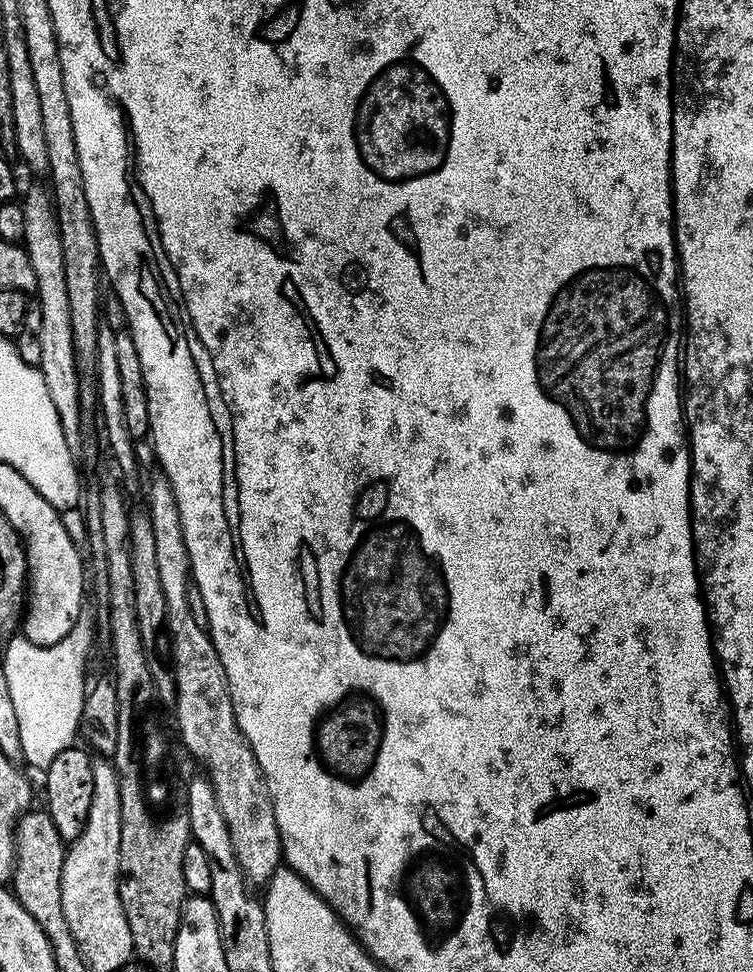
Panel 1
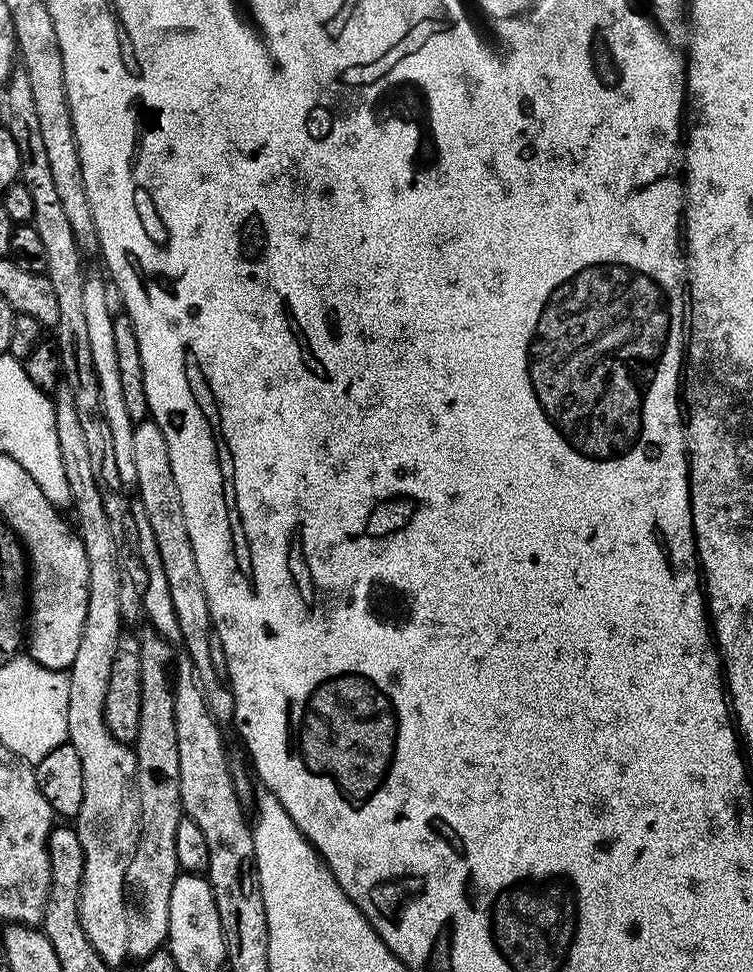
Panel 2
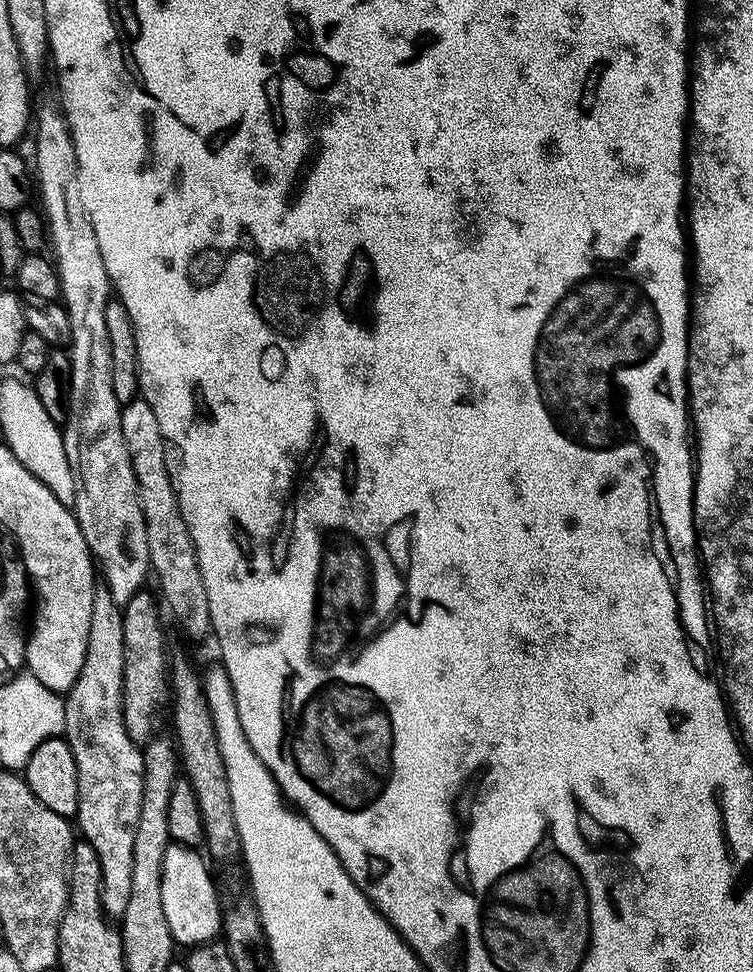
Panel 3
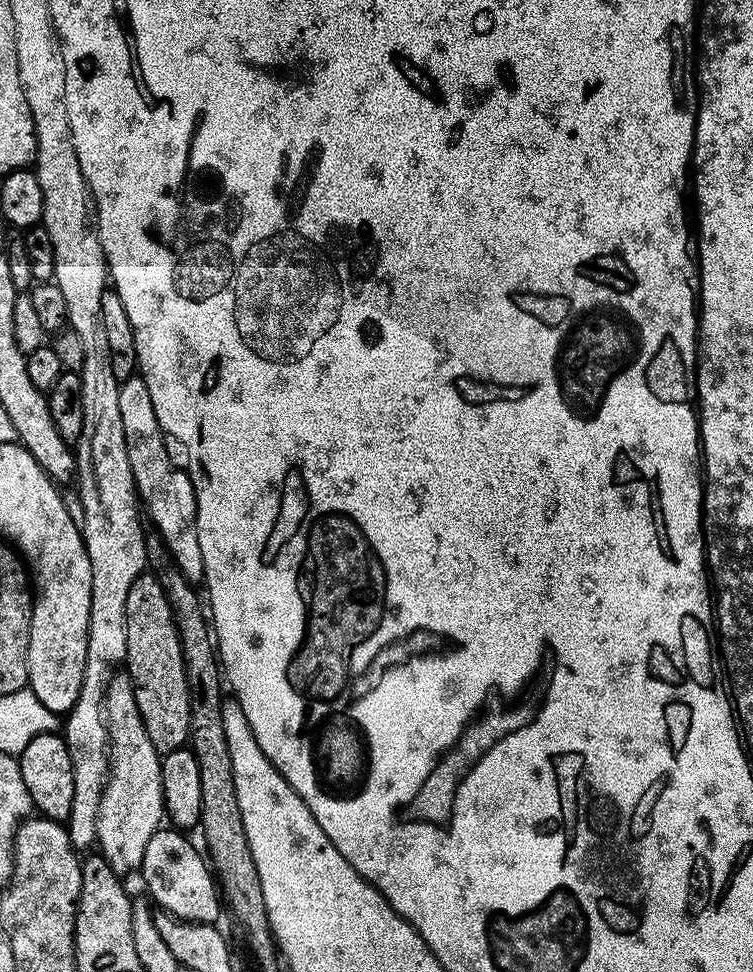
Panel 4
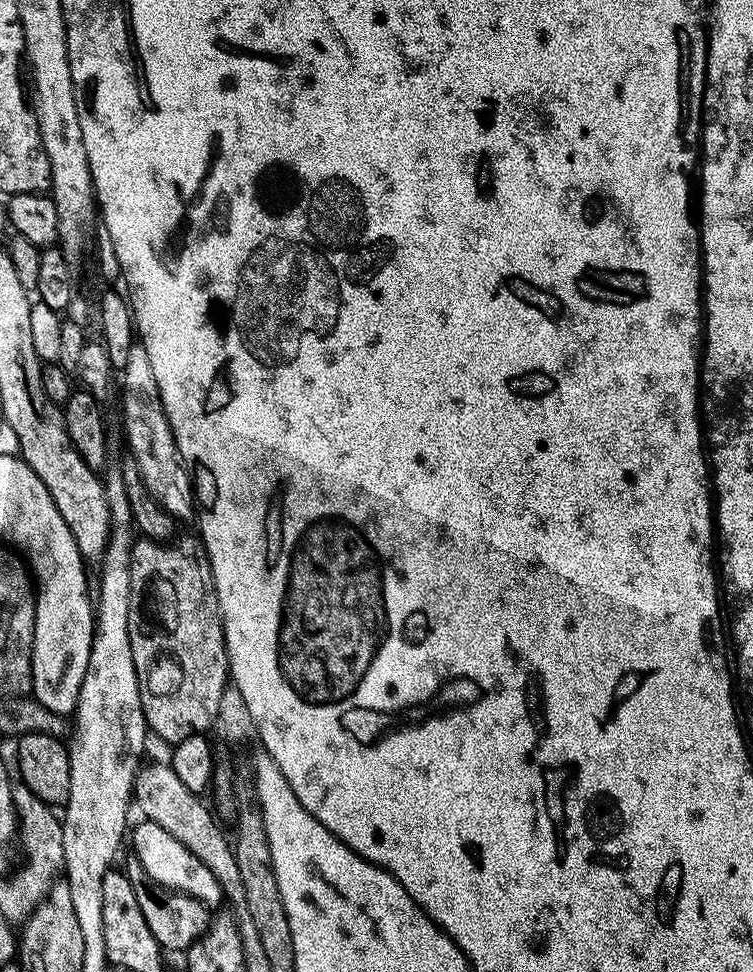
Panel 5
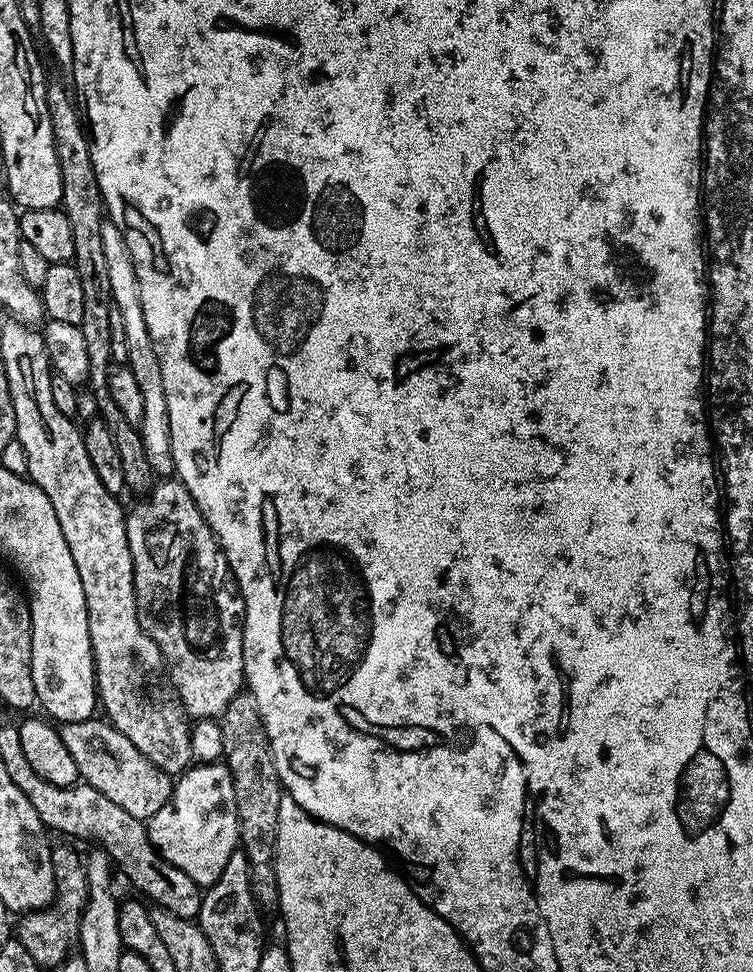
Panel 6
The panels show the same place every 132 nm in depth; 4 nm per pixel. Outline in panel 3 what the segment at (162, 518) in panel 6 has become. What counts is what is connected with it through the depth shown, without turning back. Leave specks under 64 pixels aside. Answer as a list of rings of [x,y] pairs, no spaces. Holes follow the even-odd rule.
[[[141,590],[134,594],[134,598],[130,598],[130,602],[122,605],[124,617],[122,618],[122,642],[124,643],[124,665],[122,666],[122,718],[126,722],[126,734],[130,734],[130,738],[138,745],[149,744],[155,736],[161,731],[160,723],[165,723],[166,709],[170,704],[170,651],[164,645],[164,628],[160,625],[160,612],[156,609],[157,597],[151,596],[148,590]]]

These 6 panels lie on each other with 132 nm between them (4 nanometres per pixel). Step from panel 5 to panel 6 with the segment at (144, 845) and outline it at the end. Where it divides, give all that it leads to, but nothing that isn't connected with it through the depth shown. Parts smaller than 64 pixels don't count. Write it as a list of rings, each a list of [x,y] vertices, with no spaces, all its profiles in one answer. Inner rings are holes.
[[[196,764],[181,772],[167,804],[147,819],[146,827],[150,842],[166,862],[190,874],[195,884],[215,884],[240,843],[234,782],[228,765]]]

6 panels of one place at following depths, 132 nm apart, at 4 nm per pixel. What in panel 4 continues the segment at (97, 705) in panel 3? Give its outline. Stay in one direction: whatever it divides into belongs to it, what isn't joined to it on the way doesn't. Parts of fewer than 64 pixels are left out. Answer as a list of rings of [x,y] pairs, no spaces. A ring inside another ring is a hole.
[[[120,670],[113,675],[104,692],[104,719],[108,725],[108,746],[110,749],[110,767],[108,780],[104,784],[104,793],[98,806],[98,822],[96,823],[96,844],[99,855],[110,862],[116,872],[127,874],[139,869],[142,858],[146,854],[146,846],[150,838],[159,832],[166,820],[164,811],[164,795],[162,794],[161,753],[154,750],[154,742],[150,742],[150,734],[146,734],[146,726],[142,726],[142,718],[138,714],[138,702],[134,702],[132,680],[127,671]]]

